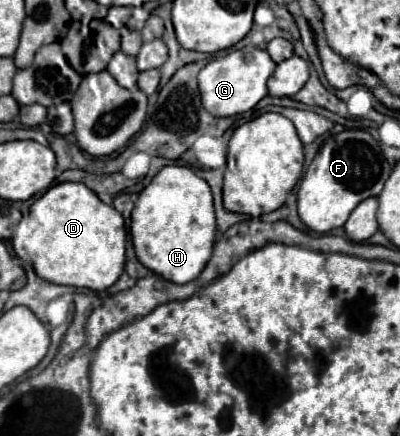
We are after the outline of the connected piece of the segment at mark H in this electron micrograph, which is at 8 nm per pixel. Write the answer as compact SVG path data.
M182 165L162 167L132 209L132 243L138 261L172 283L190 283L204 269L216 239L210 185Z

